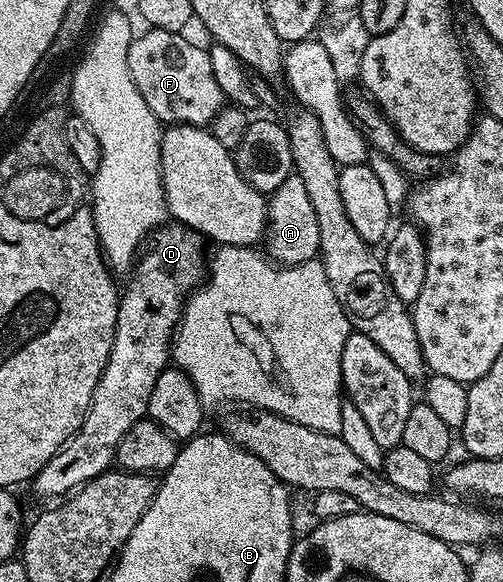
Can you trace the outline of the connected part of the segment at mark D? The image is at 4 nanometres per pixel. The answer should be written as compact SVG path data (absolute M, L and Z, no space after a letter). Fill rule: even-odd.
M177 222L163 224L142 241L129 273L130 285L124 288L118 301L118 321L112 350L108 354L100 382L92 394L88 414L76 435L34 475L32 487L36 495L62 498L96 478L101 472L111 471L118 455L118 443L124 438L124 434L128 434L128 430L132 430L132 426L136 426L136 422L147 415L148 398L152 398L156 378L160 378L162 371L171 363L172 341L178 330L178 321L182 319L183 307L190 293L208 275L208 252L206 256L202 244L204 245L203 237Z

